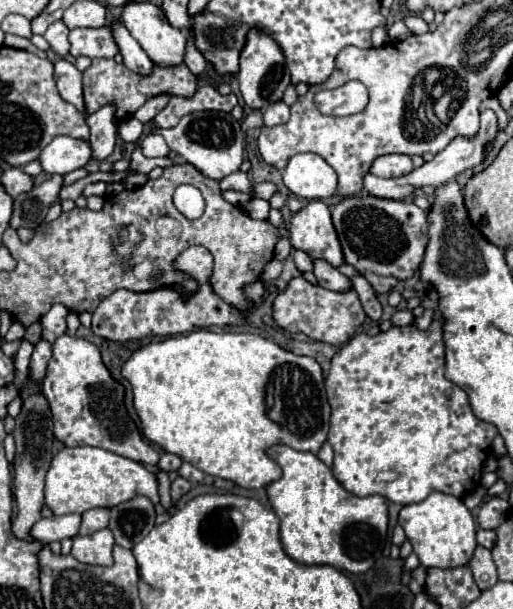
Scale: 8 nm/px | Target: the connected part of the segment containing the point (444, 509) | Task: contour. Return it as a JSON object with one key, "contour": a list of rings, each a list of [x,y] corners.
{"contour":[[[432,492],[426,500],[404,506],[400,510],[398,522],[412,542],[422,566],[446,570],[470,564],[470,558],[476,550],[476,523],[462,500],[444,492]]]}

